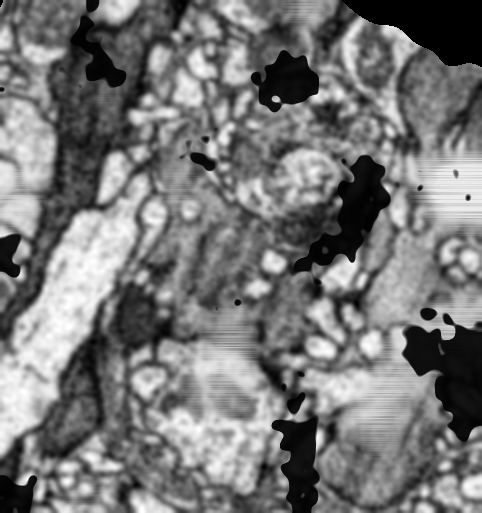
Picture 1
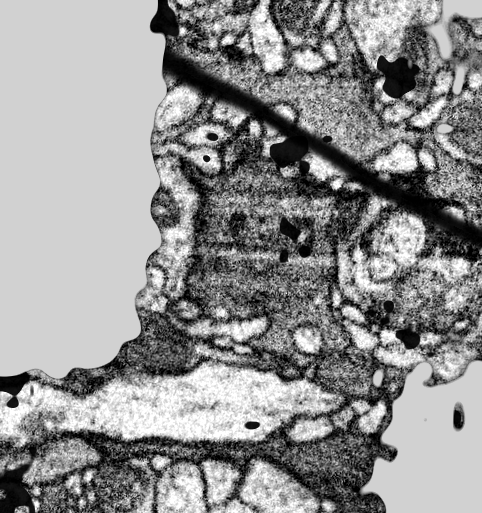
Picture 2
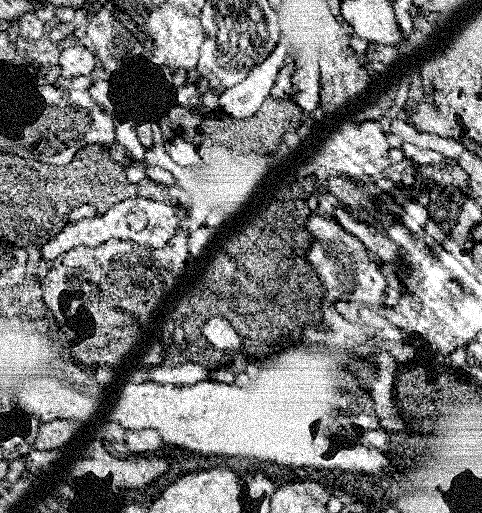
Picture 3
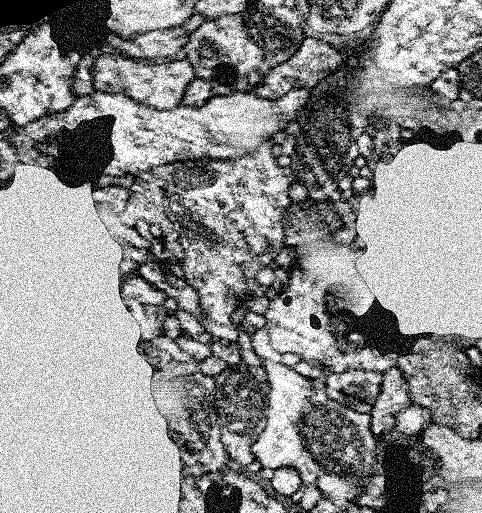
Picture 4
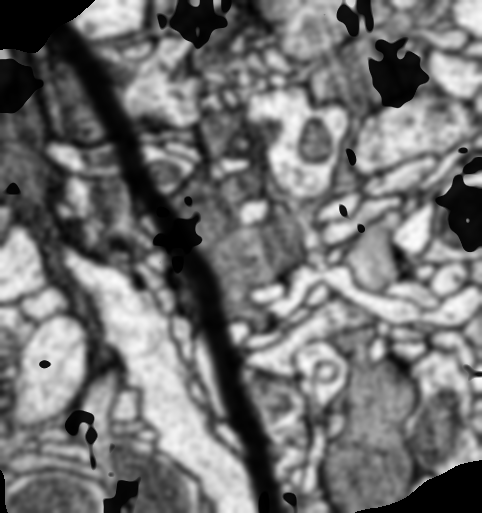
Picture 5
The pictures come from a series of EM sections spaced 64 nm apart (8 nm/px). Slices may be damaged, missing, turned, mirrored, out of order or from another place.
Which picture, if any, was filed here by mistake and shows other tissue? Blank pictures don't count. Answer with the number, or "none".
4

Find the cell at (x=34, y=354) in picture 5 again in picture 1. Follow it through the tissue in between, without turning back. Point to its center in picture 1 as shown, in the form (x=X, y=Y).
(x=22, y=135)

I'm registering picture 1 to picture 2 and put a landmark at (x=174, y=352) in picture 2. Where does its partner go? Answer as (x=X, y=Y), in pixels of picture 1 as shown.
(x=110, y=321)

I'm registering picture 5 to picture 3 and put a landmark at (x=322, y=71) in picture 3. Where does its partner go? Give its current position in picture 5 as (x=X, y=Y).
(x=415, y=151)

